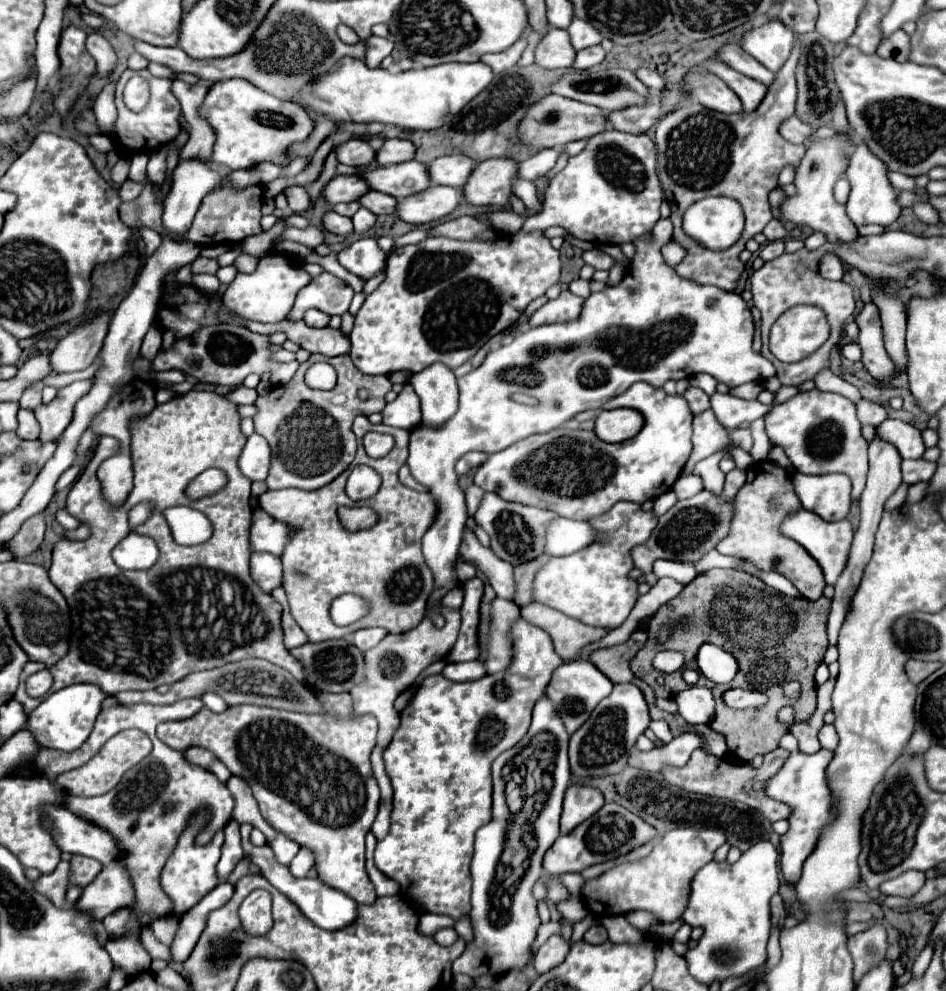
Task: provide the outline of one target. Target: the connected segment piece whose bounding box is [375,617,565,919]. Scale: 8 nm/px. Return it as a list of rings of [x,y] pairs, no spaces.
[[[523,617],[511,625],[509,635],[513,637],[513,661],[505,671],[465,683],[449,683],[443,675],[427,677],[411,703],[401,711],[401,725],[383,753],[393,785],[393,811],[389,835],[377,841],[375,865],[401,885],[401,897],[405,901],[421,903],[429,913],[447,913],[453,919],[467,915],[471,909],[469,863],[475,831],[487,825],[491,817],[491,763],[523,739],[535,701],[545,695],[551,673],[565,663],[555,653],[549,633],[527,623]]]

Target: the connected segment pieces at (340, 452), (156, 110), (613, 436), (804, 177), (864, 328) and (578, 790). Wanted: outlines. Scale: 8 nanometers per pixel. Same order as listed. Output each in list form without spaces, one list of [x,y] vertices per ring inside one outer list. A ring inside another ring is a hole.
[[[311,355],[299,365],[295,377],[285,385],[273,385],[263,397],[257,397],[257,413],[253,417],[255,431],[269,441],[271,447],[271,469],[267,475],[269,489],[319,489],[331,483],[339,473],[343,473],[355,457],[355,435],[351,423],[357,415],[371,415],[383,411],[385,393],[391,391],[393,383],[387,375],[365,375],[361,373],[349,355],[325,357]],[[325,361],[337,369],[337,385],[333,391],[309,389],[303,381],[309,365]]]
[[[147,69],[139,71],[141,77],[145,77],[149,81],[149,87],[151,87],[151,99],[147,103],[147,107],[139,113],[133,113],[125,107],[125,103],[121,101],[121,111],[119,111],[119,117],[113,125],[113,131],[109,133],[113,141],[117,141],[117,147],[119,149],[129,149],[129,151],[143,151],[143,153],[151,153],[163,145],[167,145],[169,141],[173,141],[181,127],[179,127],[179,115],[181,115],[181,107],[179,107],[179,101],[175,99],[175,95],[171,93],[171,79],[159,79],[159,77],[153,77]]]
[[[637,409],[601,411],[595,421],[595,433],[605,443],[621,443],[643,429],[643,415]]]
[[[839,135],[837,139],[817,139],[813,141],[811,149],[807,149],[801,167],[795,173],[795,187],[797,195],[787,197],[787,201],[781,207],[783,221],[791,221],[799,227],[811,227],[813,231],[825,233],[829,243],[841,243],[841,241],[857,241],[859,233],[851,219],[845,213],[845,205],[839,205],[833,199],[833,185],[835,181],[845,173],[849,165],[849,141],[847,137]]]
[[[867,303],[855,321],[859,323],[857,343],[861,345],[861,351],[863,351],[861,363],[875,379],[879,381],[889,379],[893,373],[897,373],[897,369],[887,357],[887,351],[883,347],[883,329],[881,329],[877,305]]]
[[[571,783],[565,791],[563,801],[563,813],[561,813],[561,835],[573,831],[579,823],[589,819],[593,813],[597,813],[603,807],[605,799],[601,797],[601,791],[589,785],[577,785]]]

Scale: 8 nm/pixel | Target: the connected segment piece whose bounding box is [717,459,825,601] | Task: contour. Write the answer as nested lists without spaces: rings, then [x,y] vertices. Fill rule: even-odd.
[[[759,461],[753,463],[747,471],[747,483],[735,497],[735,513],[729,525],[727,537],[717,545],[717,551],[723,555],[735,555],[753,561],[757,567],[765,571],[777,571],[785,575],[795,589],[809,601],[817,601],[823,595],[825,579],[817,561],[795,541],[779,535],[779,523],[791,511],[801,507],[789,473],[783,467],[775,467],[773,461]],[[775,505],[775,509],[773,509]]]

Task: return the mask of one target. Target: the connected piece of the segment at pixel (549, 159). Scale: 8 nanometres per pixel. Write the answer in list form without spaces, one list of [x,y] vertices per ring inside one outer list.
[[[543,149],[539,151],[537,155],[533,155],[531,159],[519,163],[517,167],[517,177],[519,179],[529,179],[529,181],[535,181],[539,177],[543,177],[557,161],[559,157],[559,151],[555,149]]]

